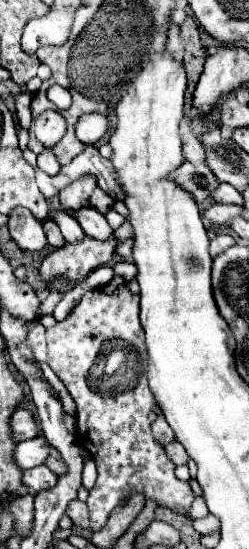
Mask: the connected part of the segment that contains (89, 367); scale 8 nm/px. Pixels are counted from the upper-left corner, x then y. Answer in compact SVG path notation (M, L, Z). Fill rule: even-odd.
M114 276L106 286L86 292L62 322L46 330L46 362L78 406L76 440L90 452L98 468L98 480L86 500L94 532L132 492L184 516L194 500L190 484L174 476L176 466L150 432L148 416L156 408L156 398L148 388L148 354L138 310L138 294L132 294L120 276Z

